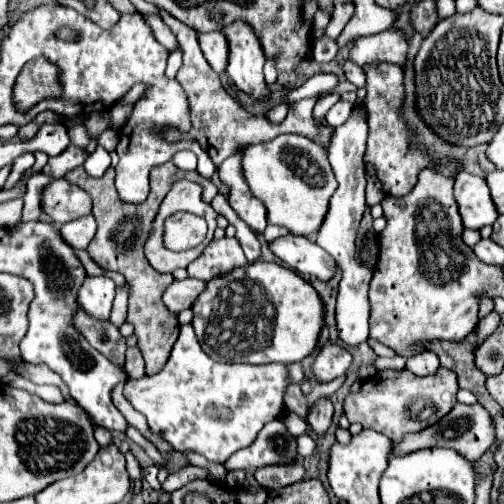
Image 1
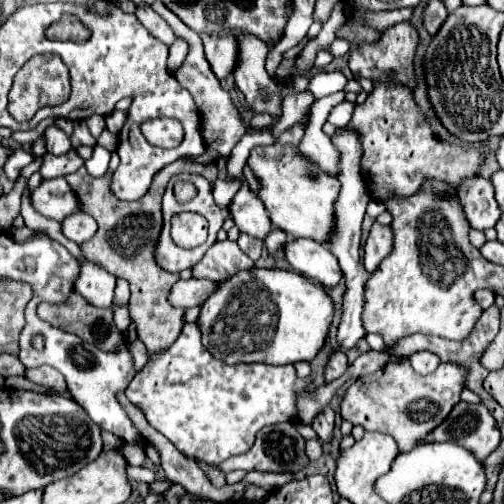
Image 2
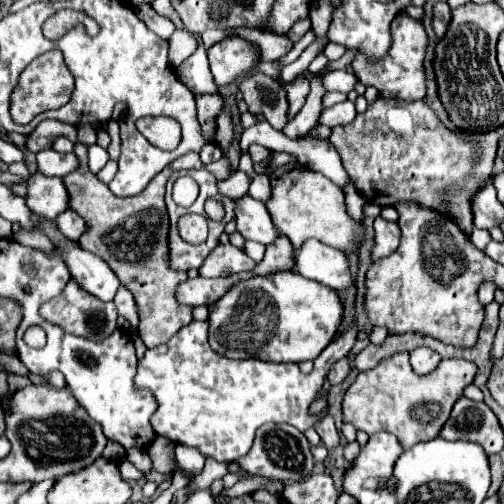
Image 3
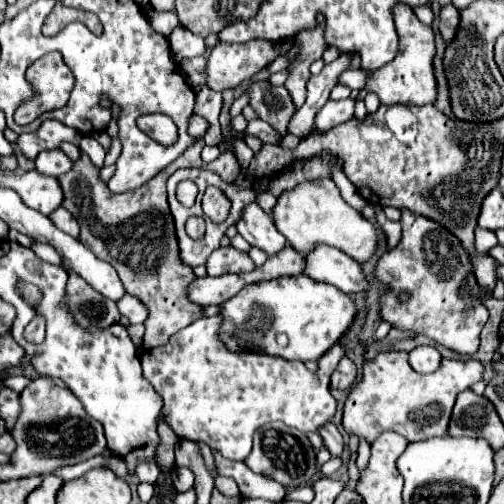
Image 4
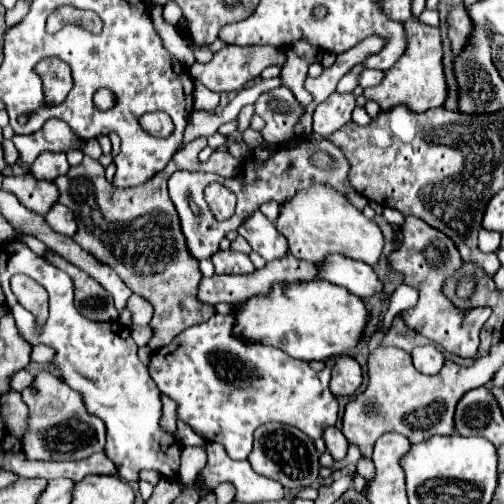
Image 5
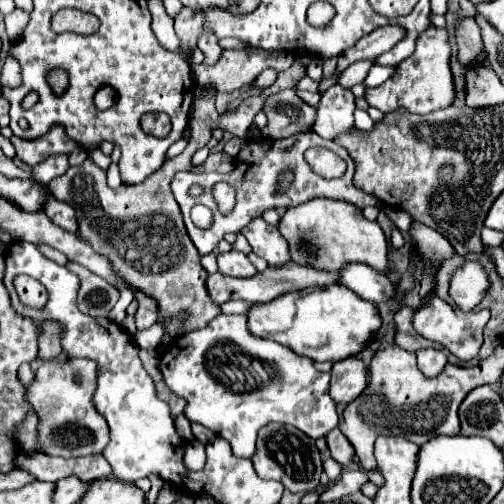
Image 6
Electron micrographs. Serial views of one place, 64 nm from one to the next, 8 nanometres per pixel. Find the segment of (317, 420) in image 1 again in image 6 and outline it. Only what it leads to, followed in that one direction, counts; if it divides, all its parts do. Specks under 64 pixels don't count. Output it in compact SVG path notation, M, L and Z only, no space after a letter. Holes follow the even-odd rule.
M334 428L332 432L328 432L326 440L330 442L332 458L334 458L338 464L342 464L342 466L350 466L350 464L354 462L354 454L356 454L356 452L354 452L352 444L346 440L346 436L344 436L338 428Z

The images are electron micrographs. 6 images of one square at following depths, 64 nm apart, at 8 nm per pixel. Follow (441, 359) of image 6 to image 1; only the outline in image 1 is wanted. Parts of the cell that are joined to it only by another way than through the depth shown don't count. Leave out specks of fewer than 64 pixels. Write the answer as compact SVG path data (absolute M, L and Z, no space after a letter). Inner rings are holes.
M420 352L416 356L410 356L406 362L406 368L416 376L428 376L428 374L436 372L438 366L440 366L440 362L434 352Z

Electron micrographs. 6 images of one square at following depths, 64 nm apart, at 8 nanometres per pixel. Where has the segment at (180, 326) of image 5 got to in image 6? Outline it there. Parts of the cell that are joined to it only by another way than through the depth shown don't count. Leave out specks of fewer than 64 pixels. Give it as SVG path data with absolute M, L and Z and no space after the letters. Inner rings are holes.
M294 62L286 71L280 72L276 81L262 94L246 98L236 110L218 114L215 108L215 99L194 98L192 102L192 140L186 146L182 154L178 154L172 160L166 160L148 180L140 184L126 186L112 190L106 184L106 174L90 160L86 158L80 166L70 168L64 176L52 180L48 184L50 192L58 198L70 204L78 214L78 232L88 238L88 242L96 248L96 252L104 252L116 264L116 270L128 280L128 284L136 284L136 288L144 288L148 296L152 296L158 304L158 320L188 312L188 318L182 326L182 332L204 328L214 316L220 314L220 306L214 304L206 290L206 278L208 272L200 264L200 254L196 246L192 244L180 206L172 196L170 182L176 172L180 170L194 170L190 166L192 154L202 148L210 140L212 129L221 128L234 135L245 137L252 125L254 116L262 110L262 104L273 93L287 88L294 88L298 81L306 74L306 67Z

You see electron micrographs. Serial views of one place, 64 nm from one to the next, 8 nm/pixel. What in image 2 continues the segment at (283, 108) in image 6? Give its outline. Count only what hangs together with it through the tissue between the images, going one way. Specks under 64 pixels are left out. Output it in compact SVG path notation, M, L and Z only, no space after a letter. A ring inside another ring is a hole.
M244 34L238 40L240 68L234 72L236 86L246 96L250 110L270 114L274 118L272 124L276 126L278 118L282 116L282 94L280 84L276 84L276 80L264 68L268 46L252 34Z

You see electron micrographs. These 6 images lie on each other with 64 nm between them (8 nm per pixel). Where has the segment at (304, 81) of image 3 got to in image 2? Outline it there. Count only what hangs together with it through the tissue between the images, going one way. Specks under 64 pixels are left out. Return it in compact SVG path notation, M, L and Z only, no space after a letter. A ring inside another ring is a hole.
M302 90L302 92L288 92L284 96L284 114L282 114L282 120L278 122L278 126L272 126L272 132L276 136L280 136L284 130L290 128L290 124L296 124L296 120L302 120L304 118L304 112L310 108L310 104L314 102L314 96L310 90Z

